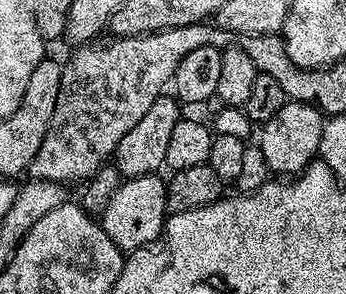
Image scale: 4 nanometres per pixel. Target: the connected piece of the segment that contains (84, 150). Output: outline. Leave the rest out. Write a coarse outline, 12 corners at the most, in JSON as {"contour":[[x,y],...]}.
{"contour":[[206,22],[76,47],[28,175],[86,181],[195,48]]}

